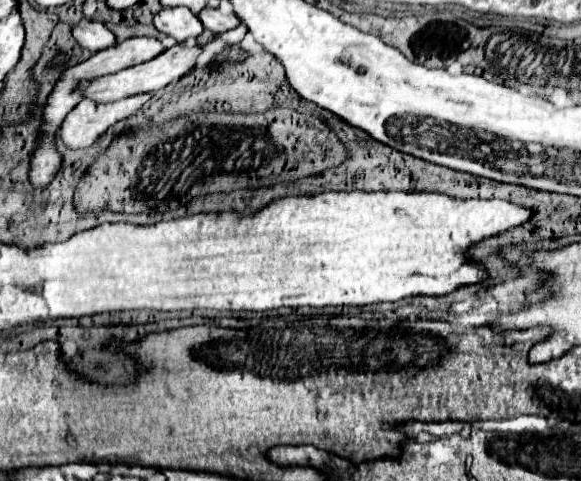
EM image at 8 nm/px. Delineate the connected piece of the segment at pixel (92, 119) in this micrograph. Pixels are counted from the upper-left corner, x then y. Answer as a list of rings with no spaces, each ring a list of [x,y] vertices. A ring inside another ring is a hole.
[[[138,93],[134,97],[124,97],[118,101],[100,103],[100,105],[96,105],[90,99],[84,99],[68,113],[68,117],[64,119],[64,123],[60,127],[58,137],[70,149],[90,147],[92,143],[96,143],[100,139],[100,135],[110,125],[136,113],[150,97],[152,97],[152,93]]]

